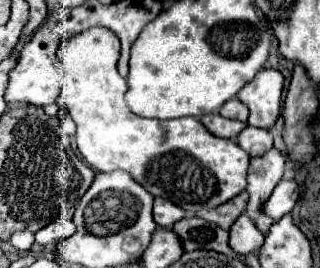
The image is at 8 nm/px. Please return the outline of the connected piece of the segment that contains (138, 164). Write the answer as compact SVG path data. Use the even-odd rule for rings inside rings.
M94 26L80 34L66 38L58 48L60 70L62 70L62 90L64 102L76 122L76 144L86 162L98 172L124 170L138 184L142 184L152 196L162 196L180 208L186 208L188 214L194 214L202 208L216 208L226 200L234 198L238 192L246 188L248 152L242 152L234 140L222 140L210 134L198 118L174 118L174 120L154 120L136 116L130 108L126 108L124 92L126 82L116 70L116 62L120 56L120 40L110 28Z

